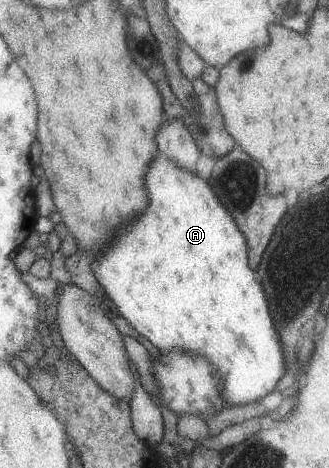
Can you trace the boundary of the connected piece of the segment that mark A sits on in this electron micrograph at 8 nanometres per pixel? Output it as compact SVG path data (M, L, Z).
M158 155L150 169L148 169L148 195L150 195L150 205L144 213L140 213L138 217L134 217L128 225L120 227L120 231L114 237L114 243L110 243L102 253L92 262L92 271L100 283L100 287L104 289L107 297L110 297L115 303L118 311L123 315L138 333L144 336L152 345L160 352L169 352L173 349L181 349L189 352L196 352L208 358L213 364L217 365L217 370L223 377L223 391L221 398L225 399L229 405L244 405L255 401L261 401L261 398L272 391L276 391L282 379L286 378L288 371L288 361L286 361L286 351L284 351L284 343L280 339L280 331L276 327L276 319L272 317L272 309L270 308L269 299L265 292L263 283L258 278L252 266L249 266L249 247L247 236L240 229L239 223L236 223L235 217L228 211L225 203L216 193L211 181L206 178L202 179L200 175L196 175L194 170L179 166L173 159L168 159L164 155Z

